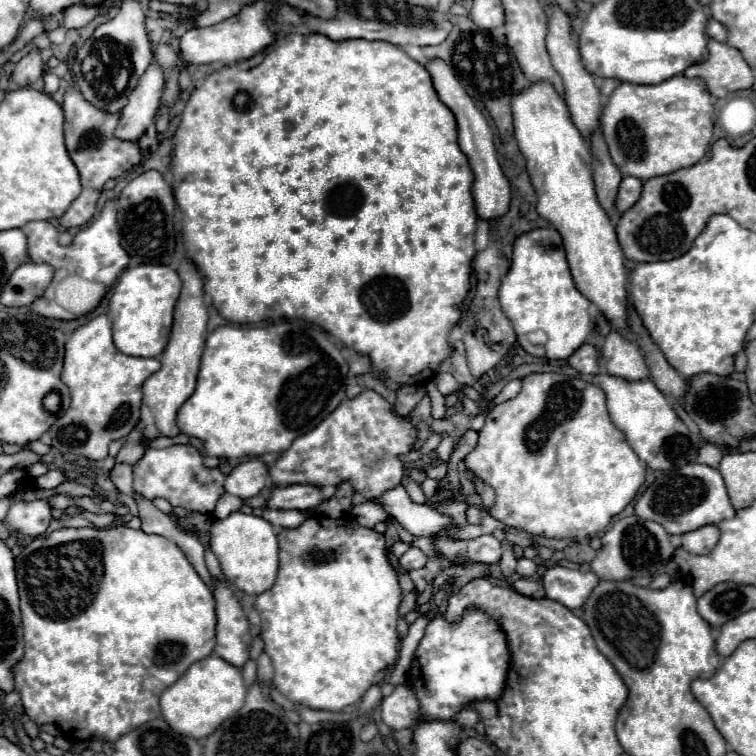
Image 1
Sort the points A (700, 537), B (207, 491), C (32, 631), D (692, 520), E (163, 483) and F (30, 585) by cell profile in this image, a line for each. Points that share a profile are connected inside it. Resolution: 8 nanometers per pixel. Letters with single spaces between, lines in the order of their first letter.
A
B E
C F
D

